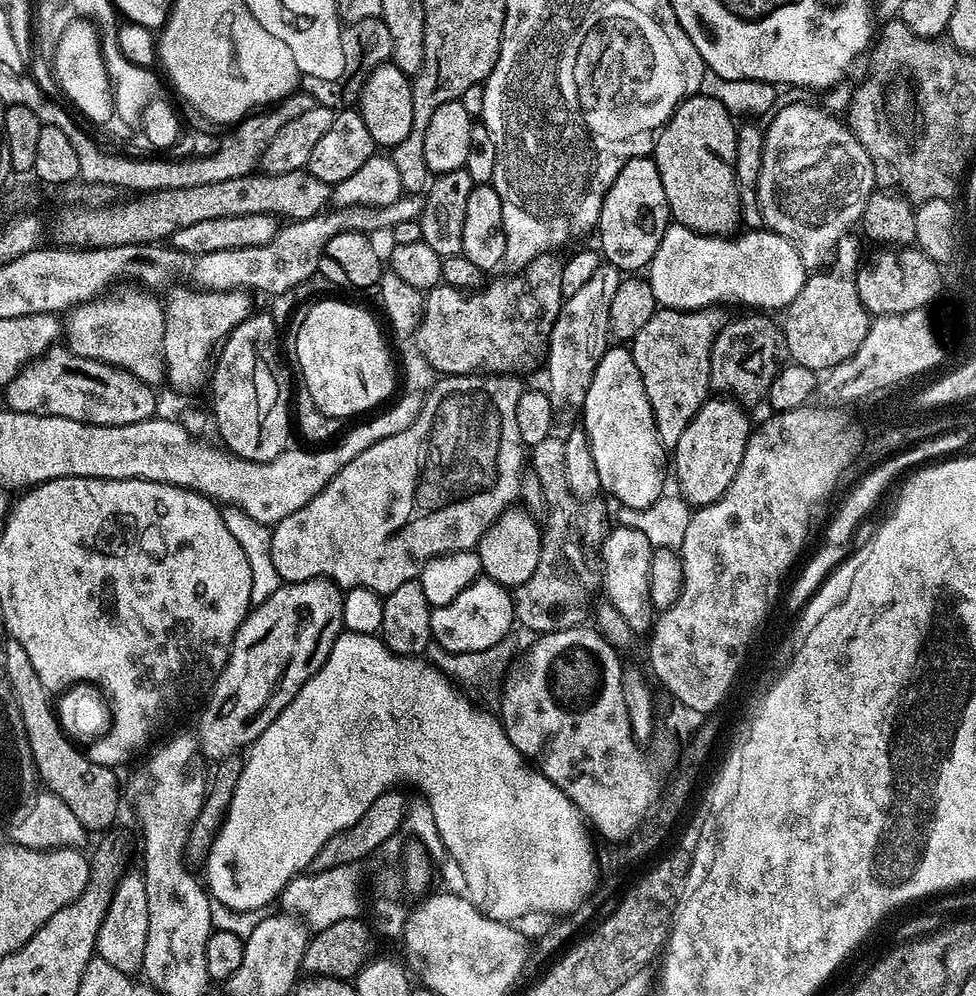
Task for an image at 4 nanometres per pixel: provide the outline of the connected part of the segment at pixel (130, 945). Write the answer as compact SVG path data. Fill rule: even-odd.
M125 871L120 879L116 881L116 887L112 890L106 914L102 918L102 926L98 926L96 935L95 955L101 956L114 970L122 970L127 976L135 977L143 969L144 955L146 954L146 930L150 926L150 910L146 898L146 882L139 871Z

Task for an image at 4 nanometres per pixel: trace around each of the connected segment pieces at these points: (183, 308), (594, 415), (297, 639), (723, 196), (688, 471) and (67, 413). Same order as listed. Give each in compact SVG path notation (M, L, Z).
M176 286L163 301L166 334L164 335L164 369L166 380L180 392L196 392L210 380L210 361L224 339L247 316L253 315L253 297L247 291L201 292L187 286Z
M609 346L602 354L586 390L582 427L590 442L590 454L594 454L601 489L609 492L617 505L641 509L661 499L666 449L658 438L650 398L646 398L642 374L634 366L631 347Z
M321 578L319 580L298 582L297 584L281 583L280 588L274 590L274 594L270 594L270 598L266 598L266 602L255 605L249 611L248 617L242 622L242 626L238 626L238 630L234 634L234 642L228 655L228 661L224 663L222 670L216 675L216 681L212 683L212 687L207 689L206 697L208 696L208 701L205 702L204 709L200 712L200 725L194 728L194 735L198 741L198 752L201 757L204 755L209 762L215 762L247 749L259 738L262 730L266 730L266 726L270 726L270 722L274 722L274 718L278 718L278 714L282 714L282 710L286 710L286 706L290 706L290 702L298 694L298 690L302 690L304 683L324 665L330 650L334 646L334 642L340 637L341 632L345 631L344 623L342 622L343 601L344 592L342 589L332 580Z
M689 98L672 111L662 131L654 140L654 159L662 186L666 190L666 202L673 221L706 236L733 233L740 220L742 193L736 182L736 129L734 116L722 102L705 98Z
M709 398L705 400L698 414L682 430L674 449L676 455L676 484L679 495L689 506L703 506L721 500L738 474L742 454L746 450L748 437L754 431L754 424L748 421L743 407L731 398Z
M54 346L38 360L27 364L16 375L2 396L9 409L22 414L38 414L39 416L57 416L70 418L74 422L83 424L97 424L98 426L126 426L130 422L150 420L157 415L156 396L153 385L139 380L134 374L125 372L123 368L116 368L112 364L103 364L90 358L82 358L74 354L67 346Z

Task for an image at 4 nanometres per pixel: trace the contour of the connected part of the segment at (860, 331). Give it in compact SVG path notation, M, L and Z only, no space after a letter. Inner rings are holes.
M843 236L834 249L836 268L844 276L813 275L808 278L798 296L783 313L782 327L791 363L806 366L817 374L824 374L850 358L868 332L870 314L858 298L856 278L853 275L862 263L860 244L854 236Z

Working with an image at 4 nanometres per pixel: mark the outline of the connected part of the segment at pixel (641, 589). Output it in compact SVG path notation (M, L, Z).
M616 526L605 536L598 549L602 565L602 592L636 634L647 633L654 623L654 609L648 599L648 579L654 549L642 531Z

